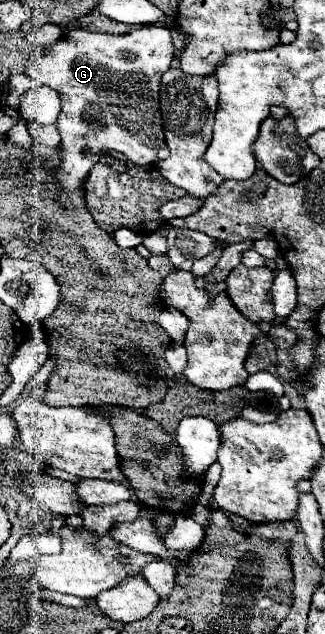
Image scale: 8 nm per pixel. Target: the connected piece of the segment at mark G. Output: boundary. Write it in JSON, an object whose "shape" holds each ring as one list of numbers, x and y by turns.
{"shape":[[138,27,134,33,126,35,106,35,106,33,90,33,90,31,70,31,60,41,52,45,42,55,32,55,26,73,52,87,60,93,62,111,58,117,60,131,60,165,46,179,48,189,56,193,74,193,84,191,84,181,88,171,98,163,100,155,106,151,118,151,134,165,150,165,158,161,158,151,166,147,164,125,158,107,158,85,164,71,170,69,174,57,174,43,168,27]]}

